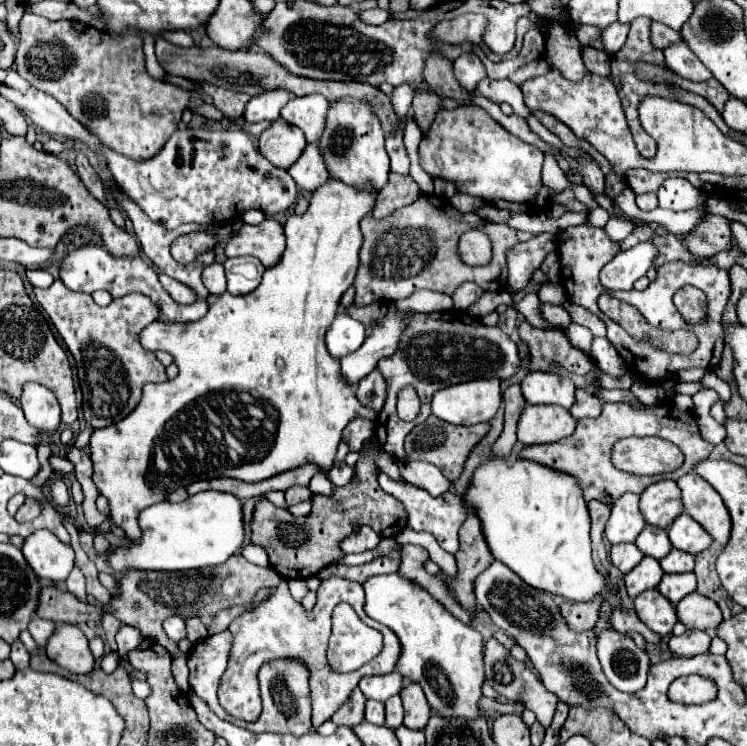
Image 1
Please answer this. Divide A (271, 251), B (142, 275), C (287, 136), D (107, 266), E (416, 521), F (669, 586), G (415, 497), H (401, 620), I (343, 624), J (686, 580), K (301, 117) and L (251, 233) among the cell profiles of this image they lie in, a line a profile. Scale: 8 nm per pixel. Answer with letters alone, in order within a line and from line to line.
A L
B D
C
E G
F J
H
I
K

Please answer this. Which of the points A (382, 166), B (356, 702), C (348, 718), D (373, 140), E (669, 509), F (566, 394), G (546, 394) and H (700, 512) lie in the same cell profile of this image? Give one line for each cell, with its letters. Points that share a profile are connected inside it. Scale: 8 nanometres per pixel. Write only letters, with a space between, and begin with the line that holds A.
A D
B C
E
F G
H

